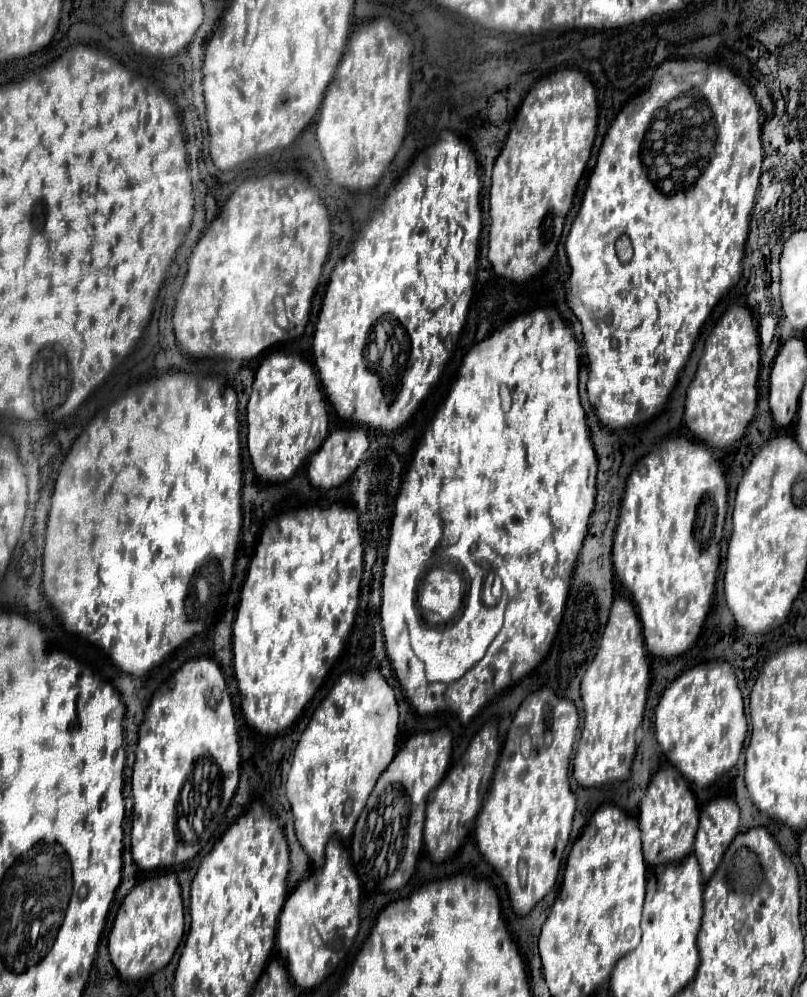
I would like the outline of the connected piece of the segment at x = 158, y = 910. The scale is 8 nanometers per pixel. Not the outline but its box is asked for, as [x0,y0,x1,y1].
[108,871,184,980]

